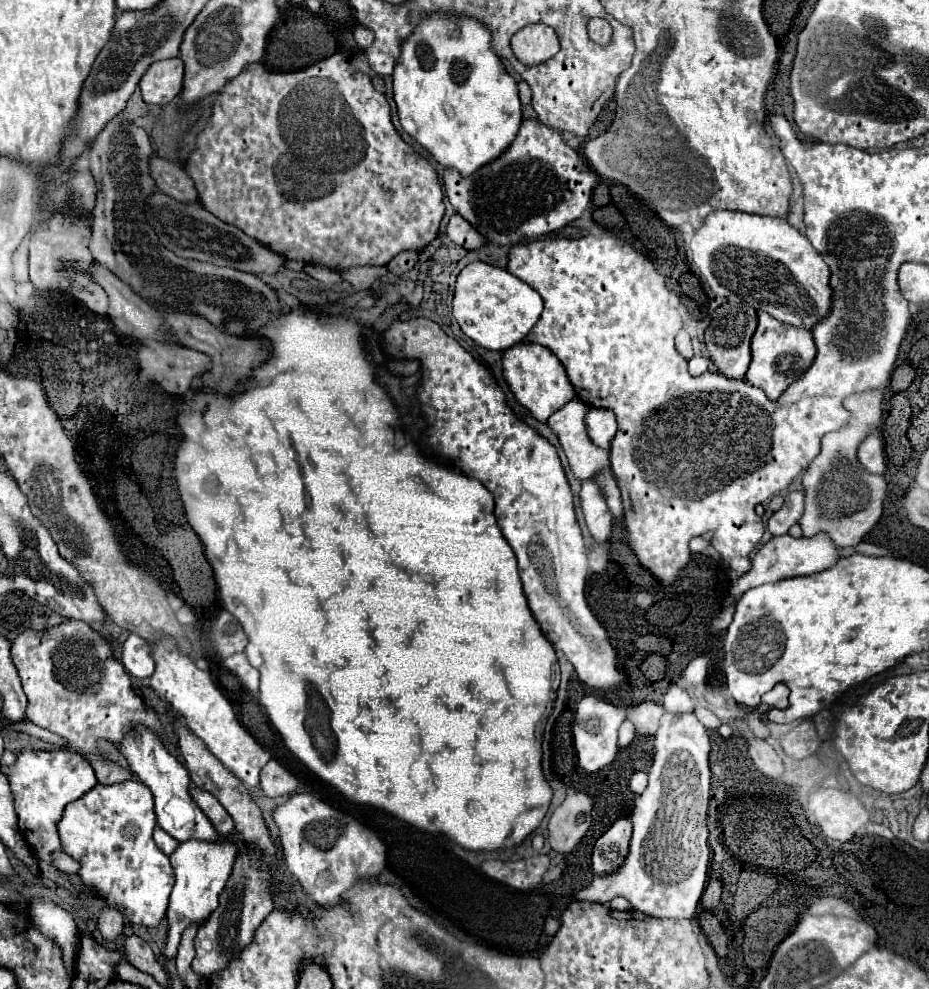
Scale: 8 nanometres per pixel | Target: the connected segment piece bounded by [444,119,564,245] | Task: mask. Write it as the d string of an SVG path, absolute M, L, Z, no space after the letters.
M522 119L516 139L492 163L474 171L472 177L462 177L456 169L444 171L444 191L448 201L466 221L470 221L492 245L516 245L522 239L536 239L562 229L564 215L544 215L544 123L538 119Z

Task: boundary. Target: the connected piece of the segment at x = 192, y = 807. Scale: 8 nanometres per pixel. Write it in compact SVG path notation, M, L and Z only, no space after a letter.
M148 727L130 729L124 735L124 739L118 745L118 749L126 757L126 761L130 765L130 771L136 773L136 777L152 791L156 819L158 819L158 825L166 833L170 833L180 843L188 841L188 839L214 841L218 837L214 827L208 823L206 815L200 811L200 807L196 807L194 799L188 793L188 785L190 785L188 771L182 767L182 763L176 757L172 757L166 751L166 747L158 739L158 735L152 733L152 729L148 729Z

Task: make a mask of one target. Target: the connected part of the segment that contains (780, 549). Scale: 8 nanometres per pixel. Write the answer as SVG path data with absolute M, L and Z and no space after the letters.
M790 535L774 537L774 539L770 539L766 545L762 545L758 549L758 553L752 559L752 569L746 575L742 575L740 579L732 581L730 595L740 599L752 587L758 587L762 583L776 583L776 581L790 579L790 577L812 575L812 573L818 573L818 571L824 571L824 569L832 567L838 559L840 559L840 549L832 547L832 541L828 537L824 537L824 535L816 535L812 539L808 539L808 537L794 539Z

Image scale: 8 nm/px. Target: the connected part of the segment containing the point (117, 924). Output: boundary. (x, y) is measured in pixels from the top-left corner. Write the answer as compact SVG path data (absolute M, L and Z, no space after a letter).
M106 905L106 907L100 911L98 927L100 927L100 933L102 933L104 939L114 941L114 939L118 937L118 933L122 931L122 927L124 927L124 915L122 915L118 909Z

